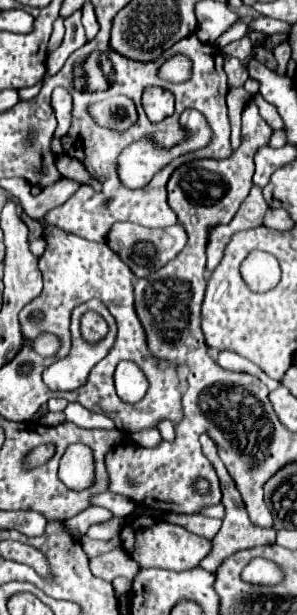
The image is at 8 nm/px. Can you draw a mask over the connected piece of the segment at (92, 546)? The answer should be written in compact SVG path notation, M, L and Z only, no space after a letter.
M83 536L83 538L81 538L81 546L83 546L85 554L87 554L89 558L93 558L93 554L103 554L103 552L107 552L107 550L113 548L113 546L121 546L121 540L119 540L119 536L115 536L115 538L109 540L109 542L101 542L101 540L91 540L91 538Z

